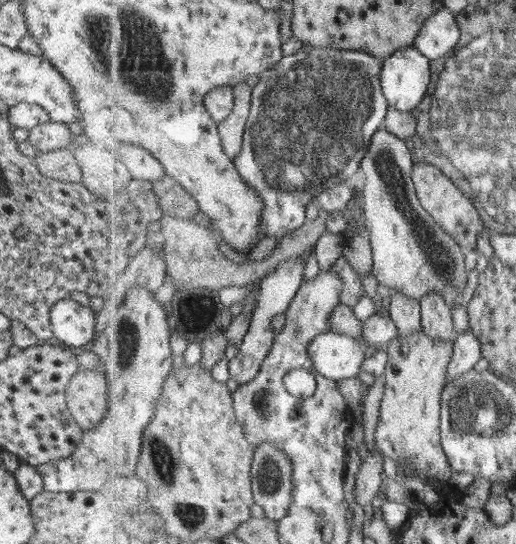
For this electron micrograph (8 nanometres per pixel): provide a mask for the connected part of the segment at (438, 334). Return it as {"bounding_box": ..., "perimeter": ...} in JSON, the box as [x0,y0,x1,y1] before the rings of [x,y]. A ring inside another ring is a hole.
{"bounding_box":[420,292,453,341],"perimeter":[[[428,292],[420,302],[422,326],[430,339],[450,341],[453,336],[451,305],[441,293]]]}

